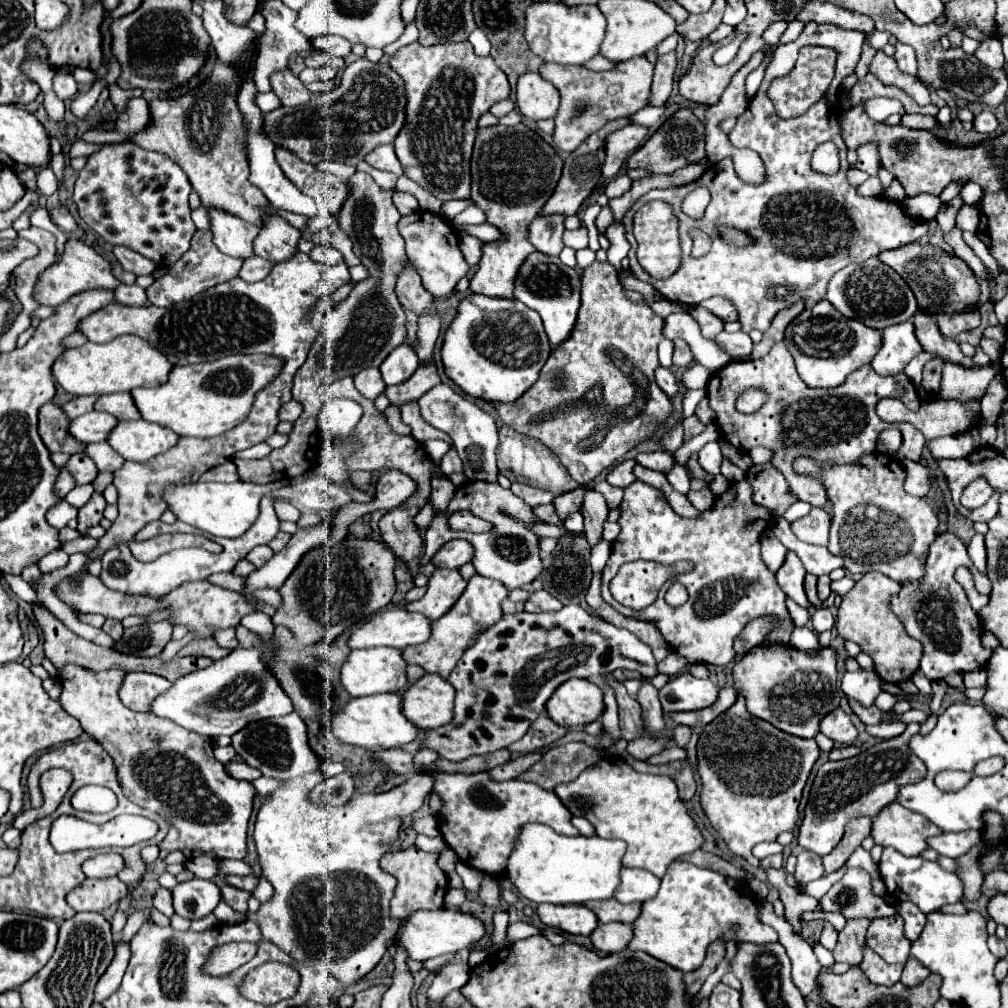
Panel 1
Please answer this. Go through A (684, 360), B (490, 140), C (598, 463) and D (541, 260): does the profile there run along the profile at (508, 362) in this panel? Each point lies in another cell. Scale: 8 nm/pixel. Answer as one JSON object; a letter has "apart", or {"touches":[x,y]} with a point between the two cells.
{"A":"apart","B":{"touches":[492,296]},"C":{"touches":[530,386]},"D":{"touches":[539,316]}}

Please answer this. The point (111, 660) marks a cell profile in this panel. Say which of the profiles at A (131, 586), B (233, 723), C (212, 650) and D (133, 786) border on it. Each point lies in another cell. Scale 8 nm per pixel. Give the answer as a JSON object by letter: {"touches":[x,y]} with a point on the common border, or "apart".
{"A":"apart","B":{"touches":[193,671]},"C":{"touches":[197,655]},"D":{"touches":[90,670]}}

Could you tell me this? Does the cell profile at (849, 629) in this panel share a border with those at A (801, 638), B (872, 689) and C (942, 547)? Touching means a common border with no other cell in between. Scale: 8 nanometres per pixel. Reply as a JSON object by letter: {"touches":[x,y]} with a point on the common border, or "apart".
{"A":"apart","B":{"touches":[877,674]},"C":{"touches":[903,624]}}

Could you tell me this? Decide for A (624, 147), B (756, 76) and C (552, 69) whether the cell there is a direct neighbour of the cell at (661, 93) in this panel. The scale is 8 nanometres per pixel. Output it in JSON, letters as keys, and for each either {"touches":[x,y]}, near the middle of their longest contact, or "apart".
{"A":"apart","B":"apart","C":{"touches":[651,84]}}

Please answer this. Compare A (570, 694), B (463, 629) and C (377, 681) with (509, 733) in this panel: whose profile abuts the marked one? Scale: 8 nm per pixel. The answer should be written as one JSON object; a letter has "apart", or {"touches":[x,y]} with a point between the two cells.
{"A":{"touches":[559,685]},"B":{"touches":[472,644]},"C":"apart"}

